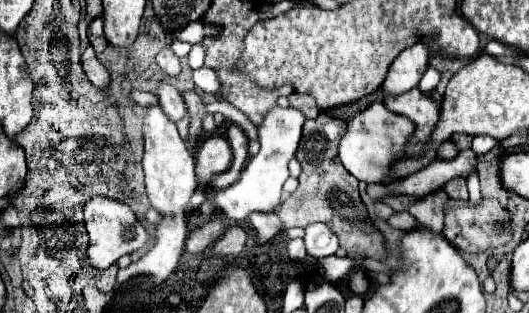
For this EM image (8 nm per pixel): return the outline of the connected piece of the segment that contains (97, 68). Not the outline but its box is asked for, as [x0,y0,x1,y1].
[82,47,110,91]

